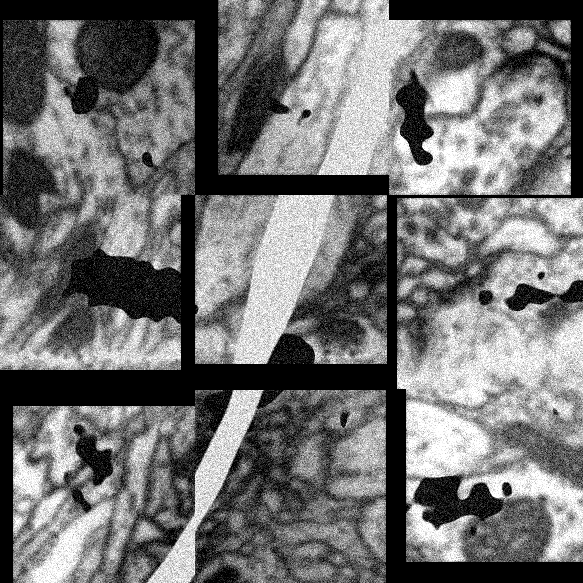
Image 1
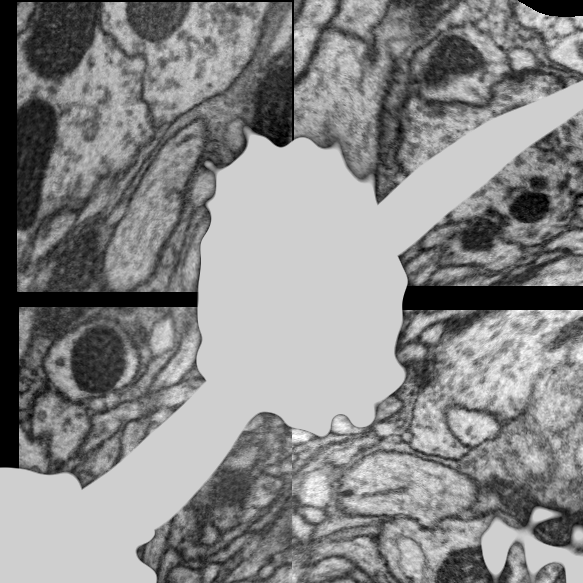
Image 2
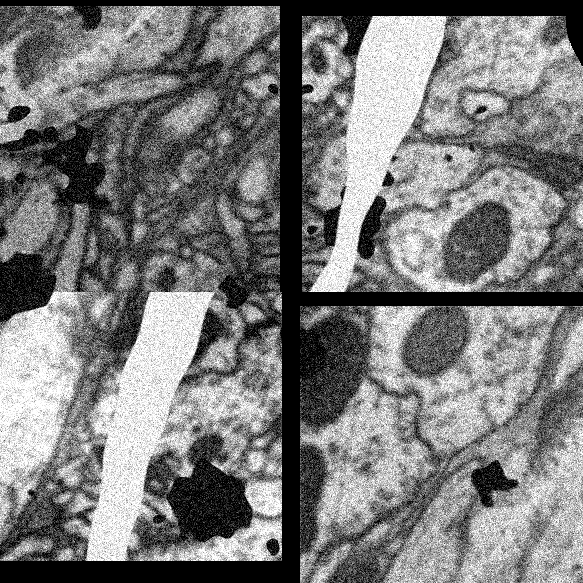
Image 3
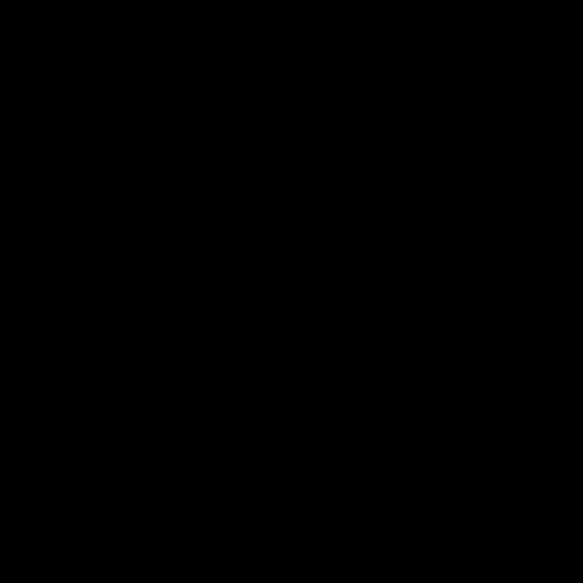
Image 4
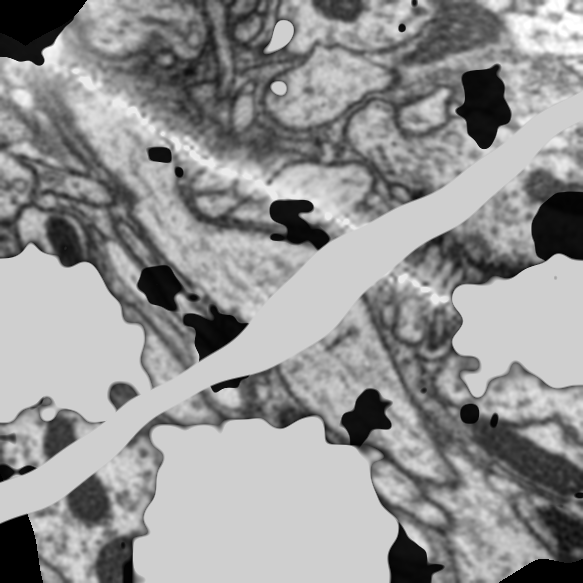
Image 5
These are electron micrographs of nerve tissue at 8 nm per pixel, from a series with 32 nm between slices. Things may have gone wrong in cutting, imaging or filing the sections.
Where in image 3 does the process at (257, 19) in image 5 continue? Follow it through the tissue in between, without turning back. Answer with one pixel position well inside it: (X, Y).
(310, 273)

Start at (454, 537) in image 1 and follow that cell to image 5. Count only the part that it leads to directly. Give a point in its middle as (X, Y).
(364, 1)

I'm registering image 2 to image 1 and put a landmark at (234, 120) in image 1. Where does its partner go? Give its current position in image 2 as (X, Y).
(256, 112)

